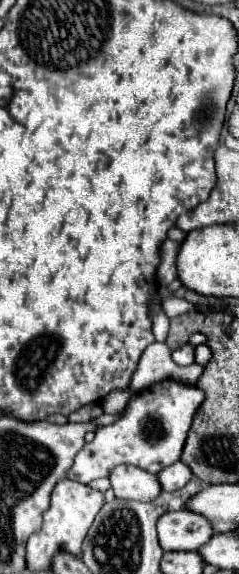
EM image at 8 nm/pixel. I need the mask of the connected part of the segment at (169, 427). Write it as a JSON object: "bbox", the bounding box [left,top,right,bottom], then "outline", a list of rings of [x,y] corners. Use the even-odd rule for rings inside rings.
{"bbox":[68,378,204,482],"outline":[[[166,378],[138,392],[116,422],[98,428],[96,438],[90,444],[84,444],[74,458],[74,466],[68,470],[68,478],[92,482],[96,478],[110,476],[112,468],[120,464],[132,464],[158,474],[162,468],[180,460],[192,416],[202,402],[204,392],[196,384],[184,384],[174,378]]]}

